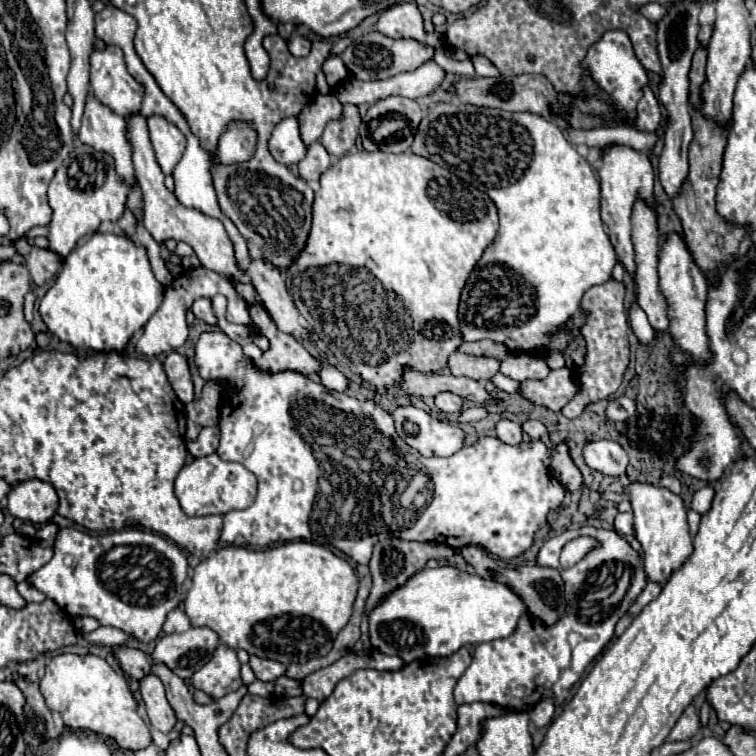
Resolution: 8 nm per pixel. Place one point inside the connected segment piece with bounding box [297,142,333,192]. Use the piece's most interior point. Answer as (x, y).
(315, 162)

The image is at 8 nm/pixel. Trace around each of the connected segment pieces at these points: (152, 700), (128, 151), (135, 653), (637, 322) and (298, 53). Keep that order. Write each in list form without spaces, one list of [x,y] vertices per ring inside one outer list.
[[[149,672],[147,676],[143,676],[139,680],[139,690],[141,690],[141,698],[147,706],[147,714],[149,714],[153,728],[169,734],[171,728],[175,726],[177,718],[175,718],[175,712],[165,698],[163,682],[153,672]]]
[[[89,94],[83,114],[83,126],[79,130],[79,140],[99,152],[111,154],[115,160],[115,170],[127,186],[135,186],[135,168],[133,168],[133,148],[127,136],[127,120],[113,114],[107,106],[101,106],[93,94]]]
[[[119,646],[113,650],[113,656],[119,660],[119,666],[125,674],[129,674],[131,678],[141,678],[141,674],[145,674],[145,670],[149,670],[149,658],[135,648],[127,648],[127,646]]]
[[[633,302],[633,306],[631,306],[629,318],[631,318],[631,326],[633,326],[633,332],[635,332],[637,340],[639,340],[641,344],[651,344],[651,342],[653,342],[653,328],[649,326],[649,322],[647,322],[647,318],[645,318],[645,312],[643,312],[635,302]]]
[[[293,36],[289,40],[289,52],[295,57],[304,57],[310,53],[311,41],[305,36]]]

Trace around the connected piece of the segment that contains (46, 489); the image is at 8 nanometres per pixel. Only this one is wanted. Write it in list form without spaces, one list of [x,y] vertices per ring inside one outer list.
[[[31,478],[11,486],[7,494],[7,510],[23,522],[45,524],[57,512],[57,494],[49,482]]]

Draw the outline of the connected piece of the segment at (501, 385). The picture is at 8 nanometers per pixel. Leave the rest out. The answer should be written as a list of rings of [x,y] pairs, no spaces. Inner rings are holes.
[[[497,372],[497,374],[491,378],[491,382],[493,382],[499,390],[503,390],[503,392],[511,392],[511,394],[519,392],[519,382],[515,382],[515,380],[503,376],[501,372]]]

